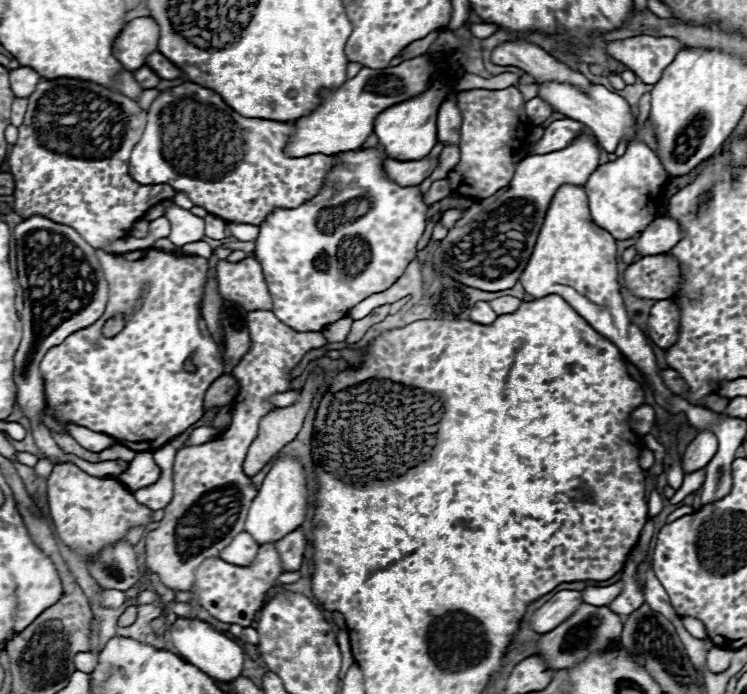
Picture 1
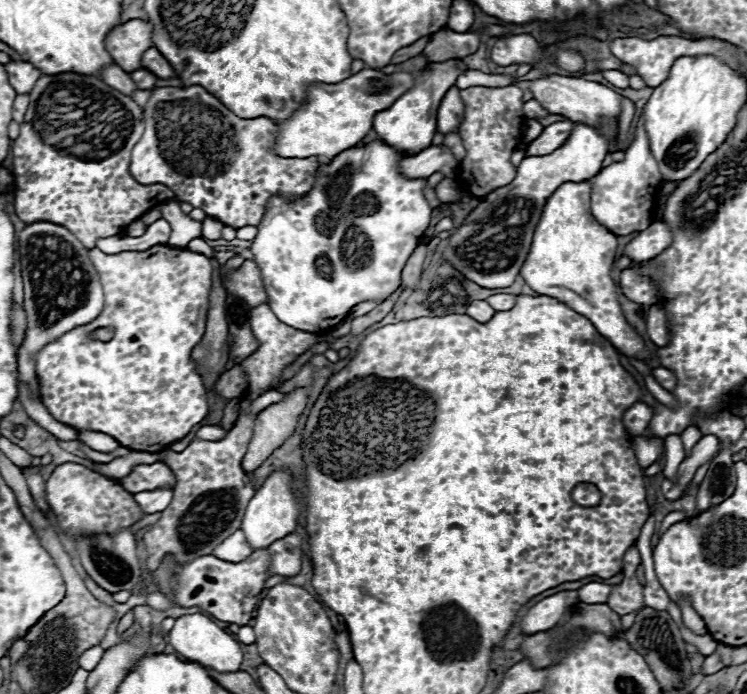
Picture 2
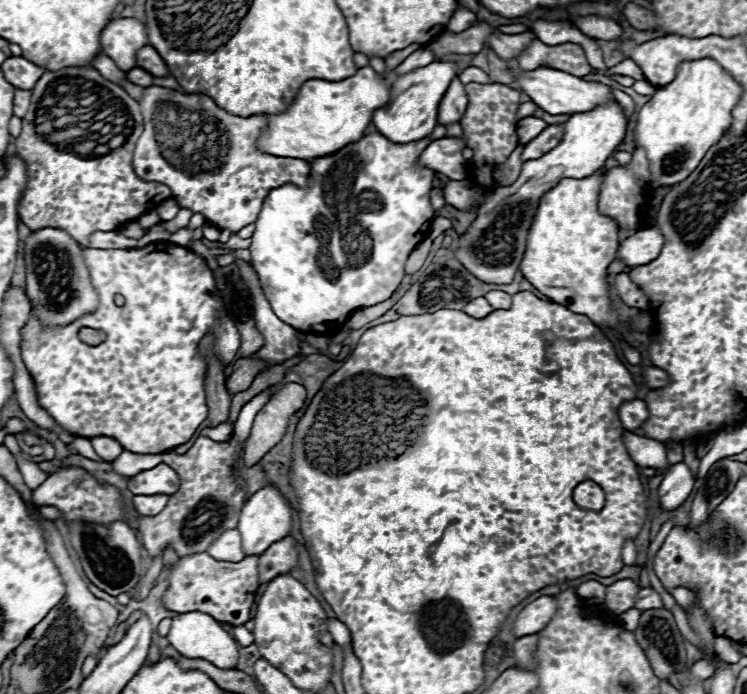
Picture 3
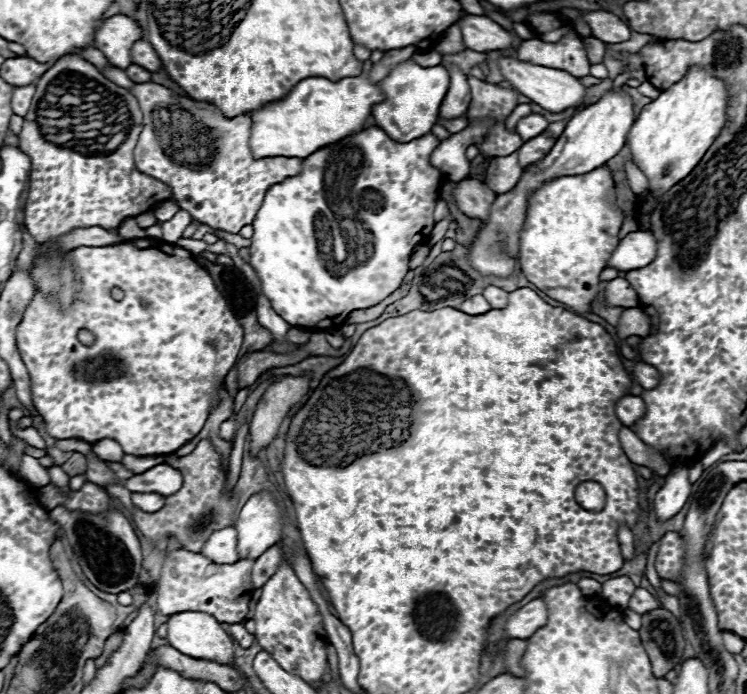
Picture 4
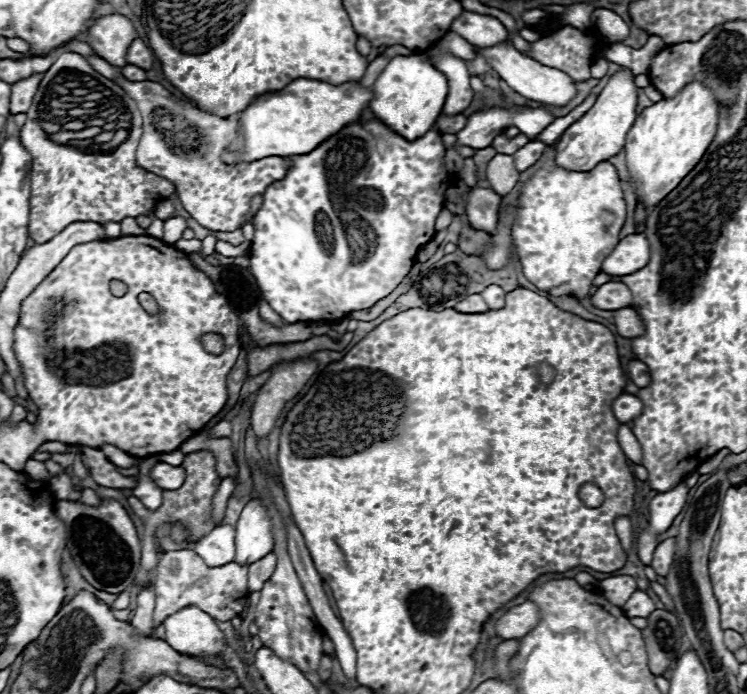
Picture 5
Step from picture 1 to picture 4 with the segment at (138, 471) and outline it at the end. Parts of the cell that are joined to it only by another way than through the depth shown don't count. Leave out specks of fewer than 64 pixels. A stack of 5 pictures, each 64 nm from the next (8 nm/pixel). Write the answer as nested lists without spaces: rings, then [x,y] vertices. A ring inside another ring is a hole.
[[[158,464],[142,474],[132,476],[126,482],[126,488],[130,492],[158,492],[164,496],[174,494],[174,490],[180,490],[180,486],[182,486],[182,474],[168,464]]]

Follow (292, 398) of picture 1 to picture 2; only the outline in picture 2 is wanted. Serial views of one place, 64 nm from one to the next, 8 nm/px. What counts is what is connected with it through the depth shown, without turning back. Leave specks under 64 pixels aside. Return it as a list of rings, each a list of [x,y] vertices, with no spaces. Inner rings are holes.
[[[270,390],[270,392],[262,394],[262,396],[252,404],[250,412],[260,412],[262,408],[266,408],[266,406],[270,406],[270,404],[274,404],[274,402],[282,402],[284,398],[286,398],[286,396],[284,396],[282,392],[278,392],[278,390]]]

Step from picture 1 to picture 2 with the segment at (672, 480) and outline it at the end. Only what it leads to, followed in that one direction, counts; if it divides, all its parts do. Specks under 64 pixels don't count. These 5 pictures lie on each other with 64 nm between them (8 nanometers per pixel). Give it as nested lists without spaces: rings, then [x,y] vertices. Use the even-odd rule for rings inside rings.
[[[670,434],[664,440],[664,450],[666,450],[666,466],[664,466],[664,476],[670,480],[676,480],[676,472],[680,462],[684,460],[684,448],[682,440],[678,434]]]

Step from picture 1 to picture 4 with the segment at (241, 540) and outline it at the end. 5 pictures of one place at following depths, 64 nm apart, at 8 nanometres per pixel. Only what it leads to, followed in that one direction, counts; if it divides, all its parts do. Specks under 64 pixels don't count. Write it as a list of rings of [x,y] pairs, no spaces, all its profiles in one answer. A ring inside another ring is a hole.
[[[222,528],[216,530],[210,540],[204,544],[202,554],[206,554],[212,562],[238,562],[238,534],[236,530]]]

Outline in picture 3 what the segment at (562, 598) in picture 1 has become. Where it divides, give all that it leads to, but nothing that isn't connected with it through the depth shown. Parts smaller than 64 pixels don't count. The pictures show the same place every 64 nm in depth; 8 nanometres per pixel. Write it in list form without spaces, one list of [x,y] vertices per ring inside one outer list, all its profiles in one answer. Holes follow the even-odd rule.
[[[542,596],[534,602],[530,602],[516,618],[514,622],[514,634],[520,638],[520,636],[526,636],[526,634],[536,634],[540,630],[544,630],[550,620],[554,618],[558,610],[558,602],[554,596]]]

